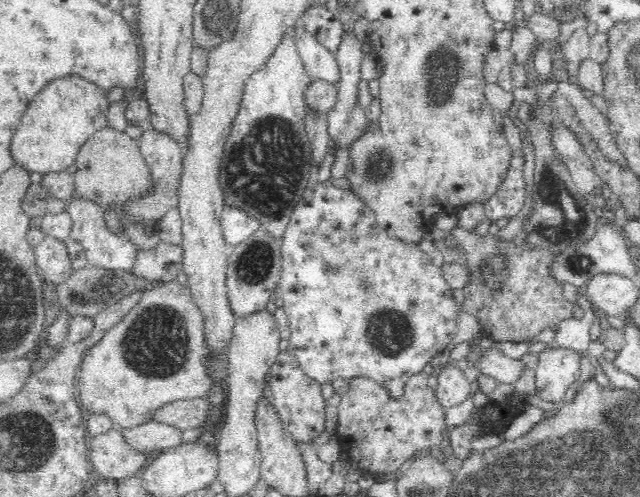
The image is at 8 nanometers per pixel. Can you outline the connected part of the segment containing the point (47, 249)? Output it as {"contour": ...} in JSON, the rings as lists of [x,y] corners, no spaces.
{"contour":[[[45,236],[43,241],[34,247],[34,252],[39,273],[47,282],[59,284],[68,279],[72,267],[65,241]]]}

